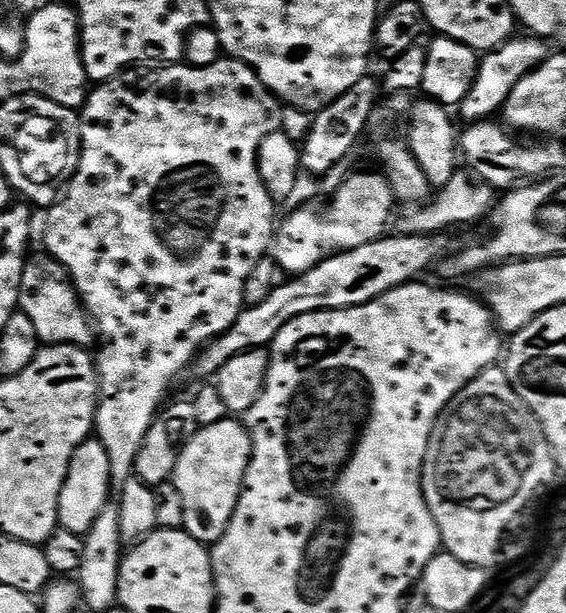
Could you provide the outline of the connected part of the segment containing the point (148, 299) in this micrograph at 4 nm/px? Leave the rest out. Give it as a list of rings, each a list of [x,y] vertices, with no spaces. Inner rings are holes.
[[[220,59],[213,63],[212,66],[197,67],[188,63],[167,63],[162,67],[143,67],[138,71],[124,71],[118,77],[113,77],[109,81],[96,84],[94,88],[87,94],[86,100],[83,102],[81,112],[79,113],[79,122],[81,123],[81,155],[79,156],[79,169],[73,175],[73,179],[67,184],[66,190],[62,197],[46,210],[47,226],[43,229],[43,241],[46,252],[52,257],[56,257],[64,267],[67,268],[67,273],[71,277],[71,281],[75,284],[75,290],[79,292],[79,300],[83,303],[83,308],[87,310],[92,322],[93,328],[97,334],[98,349],[97,352],[97,368],[99,370],[99,406],[95,412],[95,428],[94,436],[105,447],[105,455],[109,455],[109,467],[111,468],[111,484],[115,487],[121,487],[126,481],[132,477],[135,471],[135,460],[141,451],[141,445],[145,443],[145,437],[149,435],[151,425],[154,424],[155,418],[159,416],[164,408],[165,402],[168,400],[167,392],[175,385],[175,380],[182,375],[183,372],[192,368],[193,362],[210,341],[214,341],[225,331],[229,331],[229,327],[233,327],[233,323],[237,323],[239,316],[243,314],[245,302],[245,283],[249,279],[249,275],[253,275],[253,267],[257,267],[257,263],[261,263],[263,257],[268,256],[269,250],[272,248],[277,232],[277,216],[275,217],[275,209],[277,202],[271,198],[269,191],[265,191],[265,183],[261,183],[261,175],[257,167],[257,155],[261,143],[269,135],[280,132],[283,126],[284,106],[281,104],[278,97],[271,93],[265,87],[265,83],[261,83],[261,79],[252,69],[243,61],[234,59]]]

